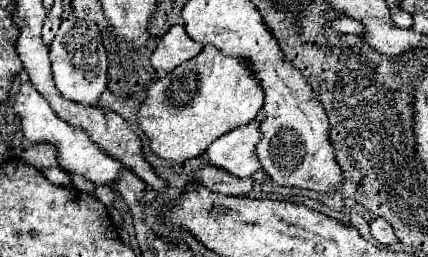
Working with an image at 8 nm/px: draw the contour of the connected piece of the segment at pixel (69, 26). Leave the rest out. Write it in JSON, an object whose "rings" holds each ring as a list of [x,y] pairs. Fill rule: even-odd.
{"rings":[[[69,16],[61,22],[59,32],[53,38],[49,50],[51,50],[51,68],[57,90],[67,100],[95,104],[107,86],[107,48],[103,44],[103,34],[99,26],[95,22]]]}

